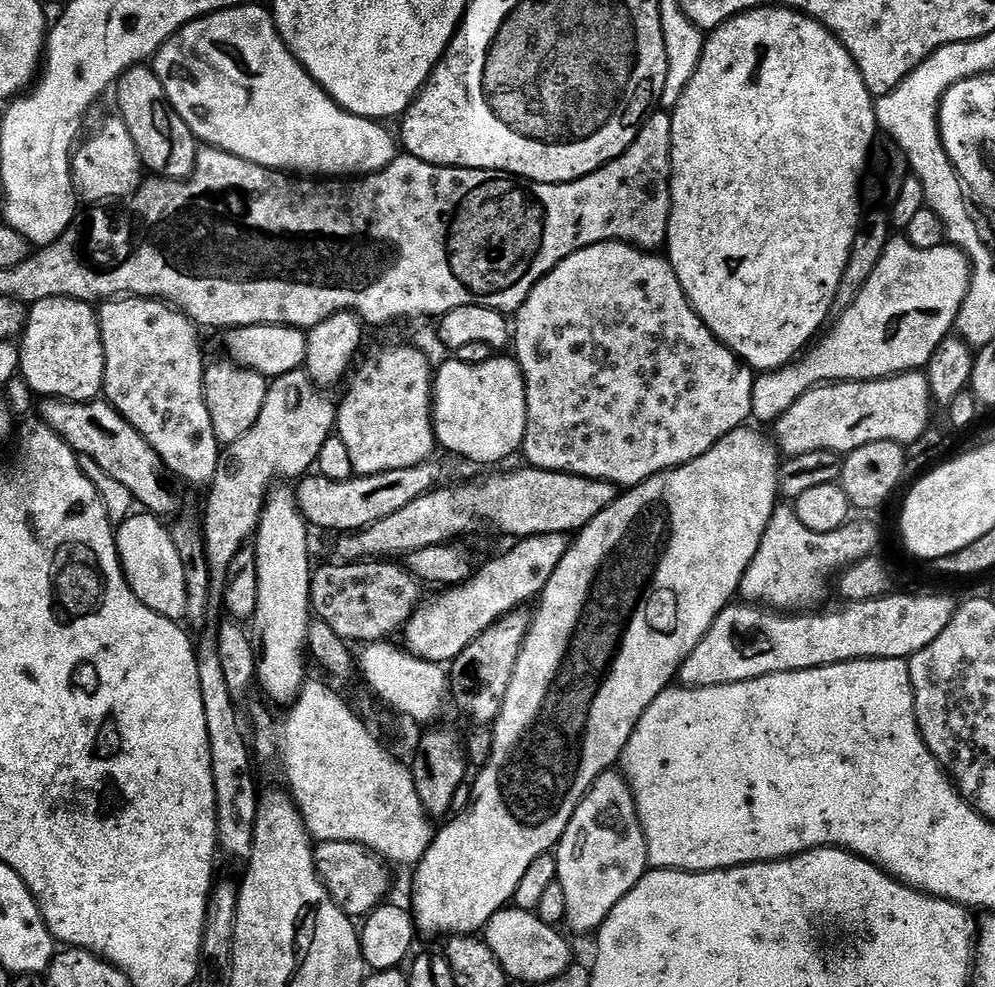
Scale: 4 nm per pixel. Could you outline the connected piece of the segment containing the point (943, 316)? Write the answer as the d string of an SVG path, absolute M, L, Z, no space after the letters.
M907 238L889 239L878 262L878 270L870 274L870 282L862 286L854 306L835 317L834 323L827 329L828 334L819 339L820 346L810 356L805 355L783 368L765 372L753 379L752 416L771 425L779 416L786 414L786 410L790 410L790 406L794 406L802 394L821 384L849 380L887 380L902 372L927 369L934 350L938 350L943 340L949 339L951 332L948 331L956 328L956 319L971 283L972 265L959 248L945 243L934 250L918 250L918 246L911 244Z

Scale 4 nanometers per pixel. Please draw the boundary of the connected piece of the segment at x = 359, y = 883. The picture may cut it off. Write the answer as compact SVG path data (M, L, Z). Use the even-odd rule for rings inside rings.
M321 840L315 845L312 857L316 863L316 874L324 883L324 888L346 915L363 918L387 897L384 895L388 892L389 865L366 846L354 842Z

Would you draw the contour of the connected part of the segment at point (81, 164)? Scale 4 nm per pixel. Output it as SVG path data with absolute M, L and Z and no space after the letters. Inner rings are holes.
M113 114L84 145L82 144L71 153L72 187L76 189L76 195L81 201L89 200L92 204L100 204L103 200L120 200L123 196L131 197L139 189L142 183L139 152L126 122L119 115Z

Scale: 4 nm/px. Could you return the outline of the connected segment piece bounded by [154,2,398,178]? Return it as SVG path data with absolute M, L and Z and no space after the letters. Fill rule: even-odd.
M241 3L238 8L224 8L220 12L212 12L208 16L200 16L190 21L184 28L179 28L173 36L160 47L154 57L154 71L165 88L167 102L171 111L176 112L186 126L190 128L201 145L217 148L223 152L234 154L246 162L254 162L263 168L275 168L278 172L289 174L303 174L308 178L363 178L373 172L381 172L386 165L395 160L398 155L398 140L395 135L387 132L383 123L367 120L356 116L353 112L346 112L315 80L308 71L294 59L292 52L276 33L276 21L267 7L259 8L256 4Z

